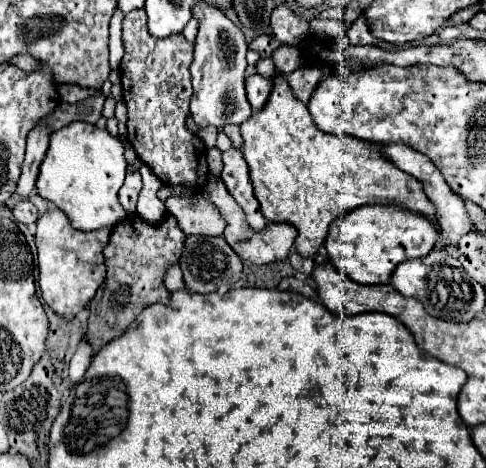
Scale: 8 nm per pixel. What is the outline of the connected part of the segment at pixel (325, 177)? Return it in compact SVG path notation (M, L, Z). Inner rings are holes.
M282 44L280 48L274 50L272 60L276 66L276 74L270 78L274 86L272 86L268 104L260 112L252 114L250 120L240 124L240 132L244 140L242 154L250 168L250 180L254 184L254 192L256 192L256 198L262 206L266 220L268 222L290 222L292 226L296 226L300 236L296 238L294 246L302 256L312 256L324 244L324 238L328 234L328 224L332 220L364 204L400 204L412 212L420 212L434 220L436 208L426 198L422 190L422 182L402 172L394 162L386 160L382 144L358 140L352 136L326 134L316 128L306 104L294 96L286 80L286 74L300 68L300 52L296 46Z

